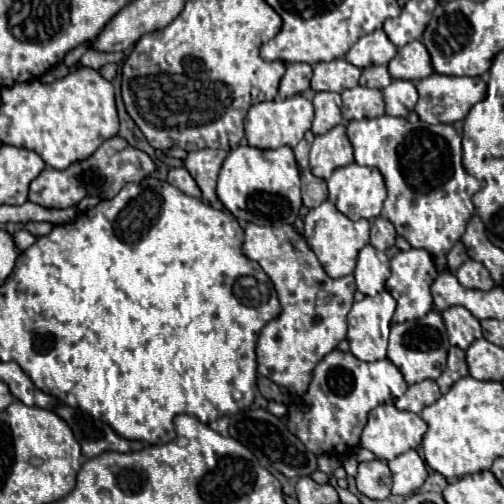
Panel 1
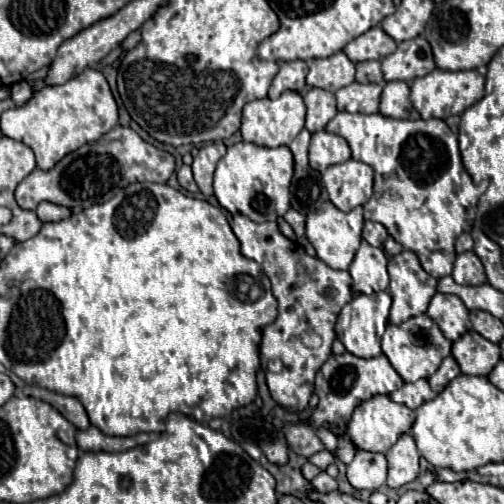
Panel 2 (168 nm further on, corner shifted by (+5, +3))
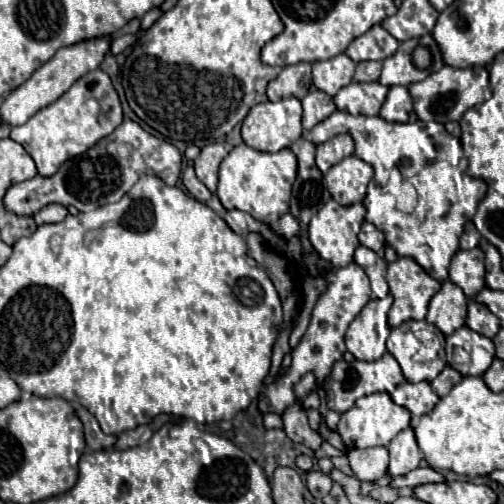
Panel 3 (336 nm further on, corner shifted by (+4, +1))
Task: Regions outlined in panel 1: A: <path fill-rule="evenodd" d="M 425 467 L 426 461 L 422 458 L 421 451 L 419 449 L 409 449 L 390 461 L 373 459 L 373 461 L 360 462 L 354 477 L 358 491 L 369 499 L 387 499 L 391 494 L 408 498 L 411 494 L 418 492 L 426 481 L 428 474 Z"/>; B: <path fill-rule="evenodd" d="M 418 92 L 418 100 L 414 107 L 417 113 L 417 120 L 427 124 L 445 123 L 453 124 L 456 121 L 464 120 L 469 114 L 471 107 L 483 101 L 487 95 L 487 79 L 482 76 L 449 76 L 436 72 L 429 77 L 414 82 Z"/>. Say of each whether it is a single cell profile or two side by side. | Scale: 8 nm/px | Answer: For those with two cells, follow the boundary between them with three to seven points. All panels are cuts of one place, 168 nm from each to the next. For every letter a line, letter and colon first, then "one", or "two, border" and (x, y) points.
A: two, border (386, 461), (386, 465), (392, 475), (391, 493)
B: one

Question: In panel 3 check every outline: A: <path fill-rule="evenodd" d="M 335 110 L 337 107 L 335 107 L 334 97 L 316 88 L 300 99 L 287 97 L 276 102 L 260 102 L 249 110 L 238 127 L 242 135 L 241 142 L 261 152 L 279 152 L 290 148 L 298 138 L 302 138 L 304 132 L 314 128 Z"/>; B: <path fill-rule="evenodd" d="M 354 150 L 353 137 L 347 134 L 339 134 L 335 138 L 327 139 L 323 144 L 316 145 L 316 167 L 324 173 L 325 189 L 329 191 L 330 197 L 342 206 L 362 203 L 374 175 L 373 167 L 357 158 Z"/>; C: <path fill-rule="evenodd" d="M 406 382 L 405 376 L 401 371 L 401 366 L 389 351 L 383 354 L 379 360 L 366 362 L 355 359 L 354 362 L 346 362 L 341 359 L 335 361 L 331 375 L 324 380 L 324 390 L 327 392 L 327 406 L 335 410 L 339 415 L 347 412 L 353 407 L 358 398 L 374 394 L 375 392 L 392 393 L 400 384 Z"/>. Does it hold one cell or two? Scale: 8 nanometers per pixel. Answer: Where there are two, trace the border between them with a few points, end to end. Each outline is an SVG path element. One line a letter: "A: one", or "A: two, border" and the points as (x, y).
A: two, border (300, 99), (301, 128), (303, 132)
B: two, border (353, 155), (343, 157), (324, 173)
C: one

